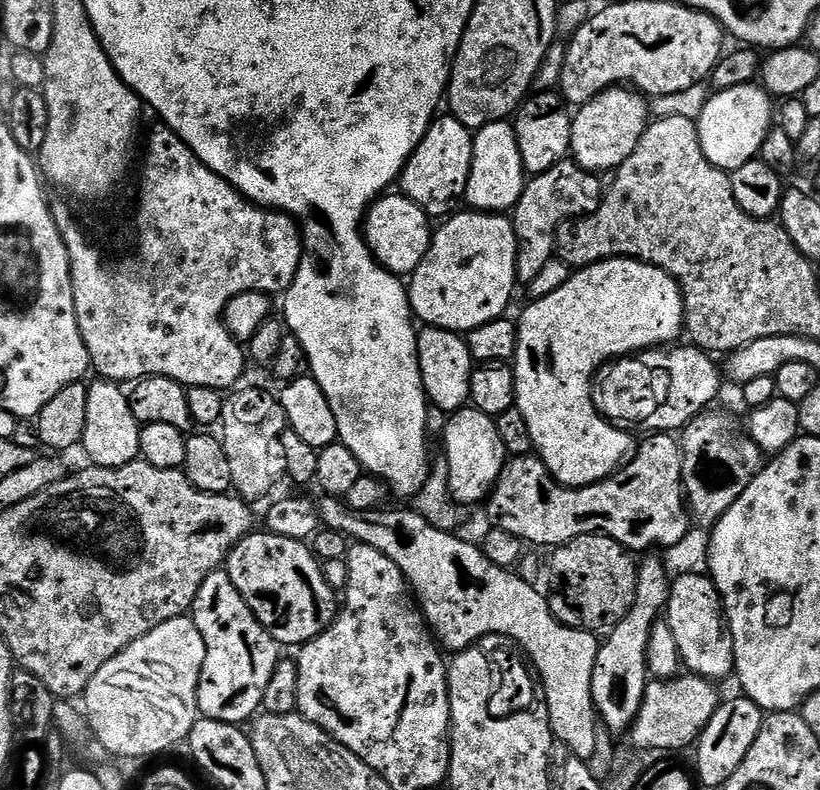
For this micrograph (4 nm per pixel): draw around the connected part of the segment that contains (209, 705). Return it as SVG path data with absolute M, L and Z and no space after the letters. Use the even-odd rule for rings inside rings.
M224 570L211 572L202 582L190 615L206 642L206 662L196 691L199 715L237 726L251 721L261 711L266 686L282 659L281 645L263 628Z

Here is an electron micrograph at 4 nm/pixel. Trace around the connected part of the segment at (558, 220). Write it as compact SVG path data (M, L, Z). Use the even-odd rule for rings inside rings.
M569 158L525 183L522 198L510 216L512 229L516 231L516 279L521 285L526 286L538 278L538 274L542 274L542 266L553 259L558 225L598 210L602 199L600 180L597 173L587 172Z

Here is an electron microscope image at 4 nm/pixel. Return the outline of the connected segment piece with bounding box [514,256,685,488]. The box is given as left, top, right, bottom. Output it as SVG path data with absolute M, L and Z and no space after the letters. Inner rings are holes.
M616 256L613 260L600 260L597 264L589 264L587 268L573 271L567 282L558 286L554 294L546 294L540 300L532 300L529 308L521 316L518 316L516 326L516 355L514 357L514 371L516 374L516 403L515 407L522 410L522 418L526 418L526 426L530 426L530 438L535 455L548 468L559 484L565 484L567 488L585 488L591 484L597 484L600 480L607 480L613 472L617 471L629 459L634 448L633 433L617 428L608 423L597 412L592 401L592 382L596 378L596 372L604 364L607 364L621 356L631 356L638 352L647 352L661 346L672 346L685 331L684 326L684 296L680 292L678 282L666 270L662 270L653 264L647 264L645 260L632 260L629 256Z

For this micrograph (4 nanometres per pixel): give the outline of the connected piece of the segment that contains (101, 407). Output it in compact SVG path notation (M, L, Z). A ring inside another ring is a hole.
M97 379L88 390L86 398L86 430L82 449L97 468L117 468L126 466L140 454L140 430L142 425L136 421L130 410L129 393L124 392L119 383Z

